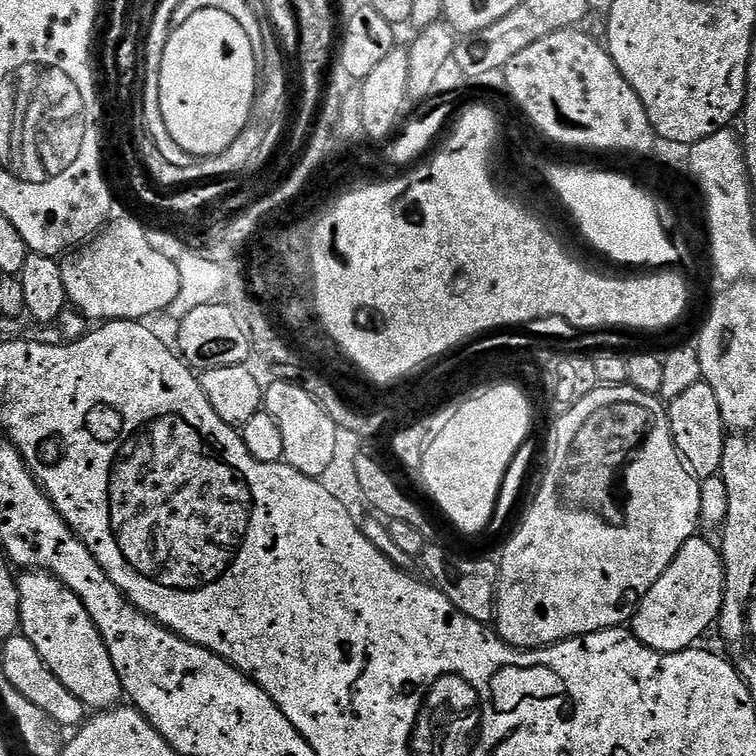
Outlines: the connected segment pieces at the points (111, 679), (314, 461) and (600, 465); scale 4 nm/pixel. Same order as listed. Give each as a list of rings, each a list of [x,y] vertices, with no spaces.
[[[39,570],[25,571],[17,579],[16,589],[20,595],[19,631],[34,642],[34,650],[42,654],[42,662],[46,662],[54,678],[58,678],[74,698],[83,702],[85,709],[117,707],[124,696],[124,687],[100,631],[94,626],[90,614],[86,614],[86,606],[82,606],[78,594],[71,592],[49,572]]]
[[[291,380],[271,381],[262,392],[262,408],[280,427],[284,451],[283,463],[313,478],[326,475],[330,462],[333,461],[337,427],[330,414],[306,392],[302,384]]]
[[[598,386],[590,394],[586,394],[586,398],[582,398],[582,402],[578,402],[572,408],[563,409],[559,413],[560,417],[556,420],[556,433],[552,436],[552,453],[548,456],[548,472],[552,475],[552,480],[548,480],[536,492],[536,497],[530,500],[527,505],[524,518],[520,521],[518,527],[507,537],[508,545],[504,548],[504,553],[498,556],[498,567],[500,569],[500,579],[496,582],[496,619],[494,621],[494,631],[501,640],[505,640],[510,646],[515,648],[548,648],[551,644],[560,644],[563,640],[569,640],[575,636],[585,636],[586,634],[594,634],[601,632],[607,628],[618,628],[627,625],[631,621],[632,615],[636,612],[636,606],[640,603],[641,598],[648,593],[650,586],[654,586],[654,582],[658,582],[658,578],[666,570],[666,566],[670,566],[670,562],[674,562],[674,554],[678,554],[678,550],[682,550],[682,546],[691,536],[697,535],[700,523],[700,481],[688,471],[684,465],[683,458],[678,454],[678,450],[672,441],[672,431],[670,430],[670,422],[668,421],[668,409],[657,397],[650,394],[642,394],[642,390],[634,390],[627,386]]]

